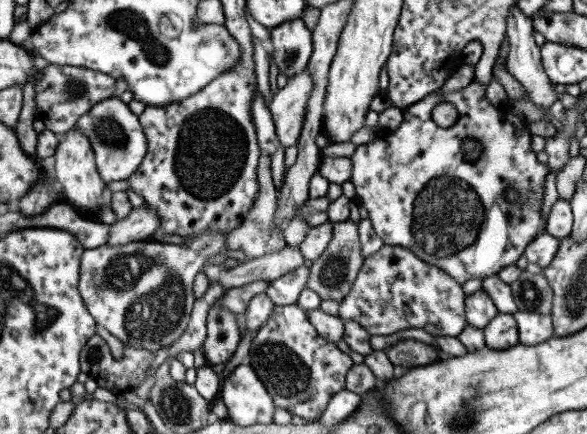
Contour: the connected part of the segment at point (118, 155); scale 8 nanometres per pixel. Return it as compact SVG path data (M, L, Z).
M117 97L103 99L91 106L76 122L74 127L85 134L93 150L95 168L104 183L117 182L131 176L147 151L147 140L127 103Z

